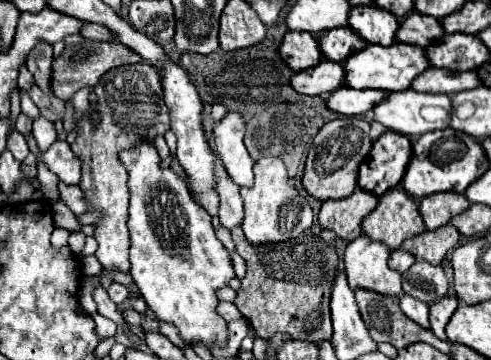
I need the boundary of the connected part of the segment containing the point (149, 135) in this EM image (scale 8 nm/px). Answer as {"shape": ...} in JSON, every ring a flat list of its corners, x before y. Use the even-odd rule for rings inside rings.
{"shape":[[147,63,121,65,111,69,95,85,93,93,97,95,97,109,101,113,101,123,93,125,89,121,89,111,81,121,81,131,71,145,71,151,83,163,81,191,87,201,87,211,101,209,103,217,95,223,93,237,99,243,95,251,97,261,107,271,129,273,129,231,127,231,127,209,129,209,129,189,127,189,127,171,121,165,117,153,129,149,141,141,153,141,157,135,163,135,169,129,169,111,163,101,161,75,157,69]]}

